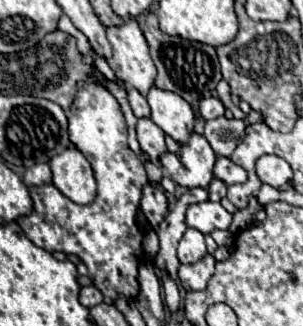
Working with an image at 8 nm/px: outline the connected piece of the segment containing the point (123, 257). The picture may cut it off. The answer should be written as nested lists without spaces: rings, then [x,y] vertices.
[[[80,80],[76,98],[68,116],[68,134],[72,144],[92,164],[98,194],[92,204],[80,206],[66,200],[54,184],[30,188],[34,210],[30,216],[22,216],[16,222],[24,234],[40,248],[54,252],[70,252],[78,256],[94,280],[94,286],[104,294],[104,302],[112,304],[118,294],[138,294],[138,264],[144,260],[142,232],[136,224],[136,210],[142,200],[142,188],[148,184],[142,160],[128,148],[128,134],[124,114],[118,100],[100,84],[92,80]]]

